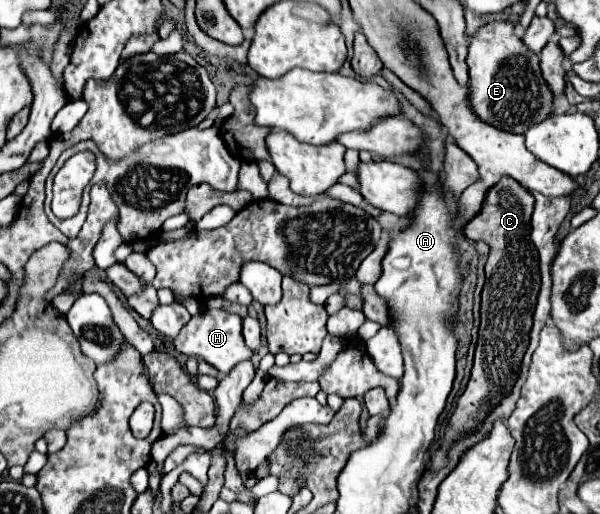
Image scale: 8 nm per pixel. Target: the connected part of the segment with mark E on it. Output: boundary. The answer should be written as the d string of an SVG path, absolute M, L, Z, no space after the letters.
M492 21L478 29L470 37L466 63L470 67L470 105L482 121L510 129L510 133L526 133L530 125L552 115L554 95L542 79L540 57L516 37L510 21Z

